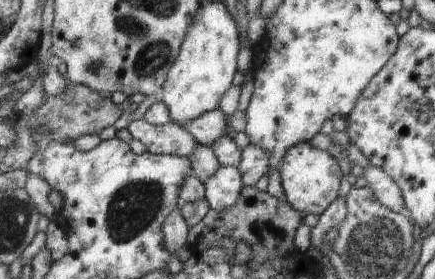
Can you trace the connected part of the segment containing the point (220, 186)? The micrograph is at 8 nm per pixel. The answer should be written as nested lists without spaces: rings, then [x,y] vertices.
[[[222,165],[204,185],[205,199],[215,212],[231,208],[244,187],[238,168]]]

